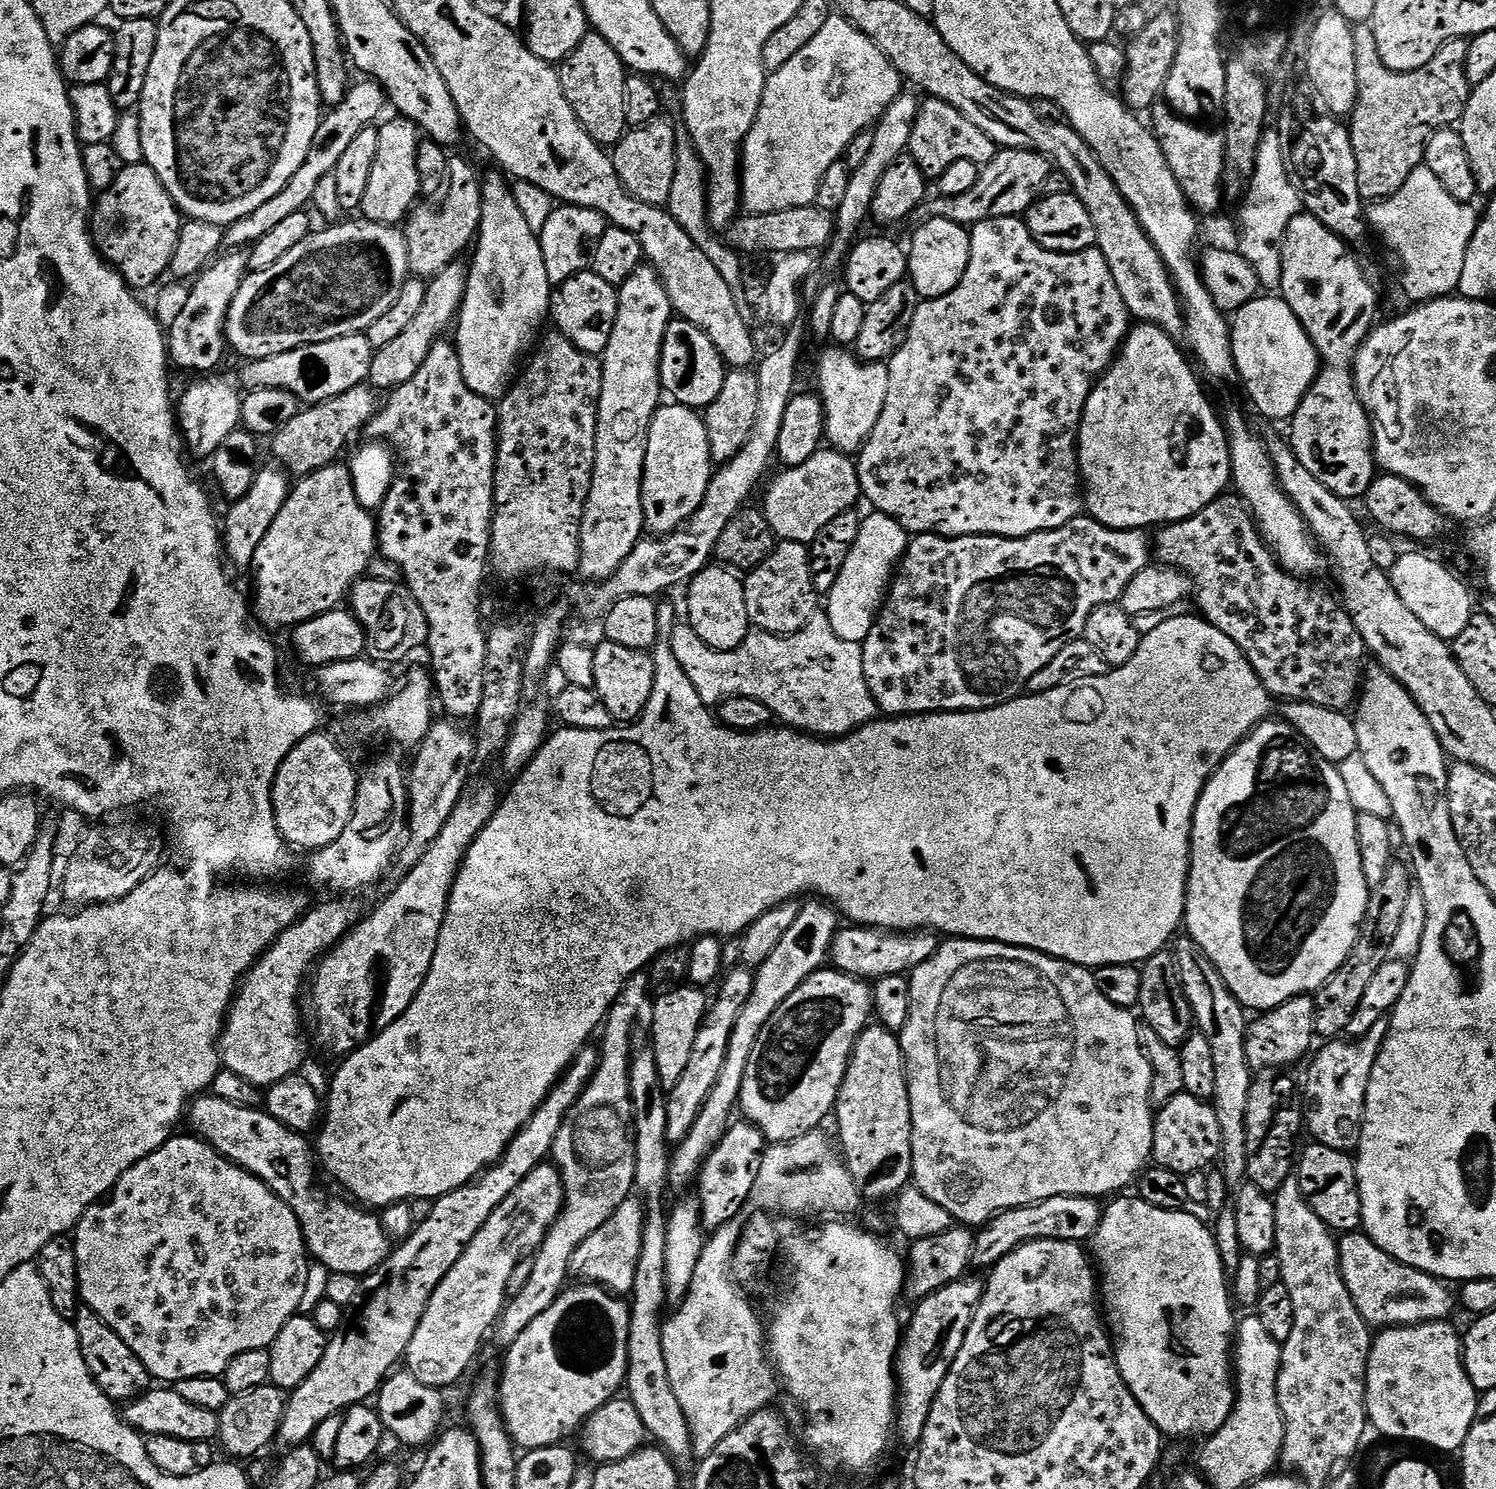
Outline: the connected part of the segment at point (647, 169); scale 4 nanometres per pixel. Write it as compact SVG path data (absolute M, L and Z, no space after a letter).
M657 118L642 128L625 131L611 153L612 164L624 191L635 200L655 206L667 205L674 183L675 154L678 132L664 118Z

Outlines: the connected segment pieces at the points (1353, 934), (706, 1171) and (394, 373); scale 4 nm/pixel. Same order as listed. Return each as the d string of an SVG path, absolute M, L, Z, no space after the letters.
M1269 718L1256 725L1239 744L1233 748L1208 780L1208 785L1196 803L1192 815L1192 843L1190 845L1190 863L1188 865L1188 887L1184 898L1183 927L1188 927L1187 939L1193 940L1200 953L1216 968L1216 973L1224 980L1232 996L1245 1010L1257 1008L1257 1013L1269 1012L1271 1008L1282 1006L1290 998L1315 993L1316 989L1338 971L1345 967L1352 947L1362 936L1364 915L1368 909L1370 889L1366 874L1362 874L1362 854L1358 850L1356 817L1358 813L1351 804L1346 785L1342 780L1339 767L1331 760L1320 756L1311 744L1287 722L1279 724L1275 718Z
M738 1120L724 1133L715 1148L706 1157L698 1175L698 1209L701 1225L710 1232L723 1229L734 1219L740 1208L749 1201L760 1170L766 1141L761 1132L747 1121Z
M464 262L447 264L439 275L433 276L427 281L424 301L414 322L410 322L410 326L406 326L406 330L402 330L402 334L398 334L398 338L394 338L394 342L373 351L370 374L367 379L367 383L371 387L377 390L383 390L383 388L395 390L401 388L406 382L410 382L410 378L414 378L414 374L418 374L418 370L422 366L422 362L426 362L430 350L443 337L440 335L447 330L448 323L450 323L450 328L453 321L457 319L460 304L464 301L464 292L468 289L469 265L460 263Z

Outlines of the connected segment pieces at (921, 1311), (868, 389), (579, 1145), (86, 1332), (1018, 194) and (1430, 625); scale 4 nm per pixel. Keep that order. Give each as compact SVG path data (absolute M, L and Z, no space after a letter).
M964 1279L952 1281L946 1287L924 1297L915 1305L915 1317L909 1326L907 1323L894 1368L897 1373L897 1385L900 1387L901 1403L912 1412L925 1411L940 1392L949 1365L946 1358L940 1358L940 1350L946 1330L952 1326L951 1320L956 1320L963 1314L966 1304L975 1306L981 1300L983 1285L974 1280Z
M828 346L816 364L816 384L824 404L827 443L832 443L829 445L838 452L859 453L882 414L882 406L886 406L886 390L890 386L887 363L865 364L843 347Z
M613 1005L608 1011L602 1031L599 1033L600 1061L596 1064L596 1072L591 1082L584 1088L578 1102L574 1102L574 1106L566 1114L554 1138L550 1153L551 1163L560 1173L560 1180L564 1183L563 1210L568 1216L572 1216L572 1220L576 1220L576 1224L584 1224L584 1228L593 1228L593 1230L602 1227L616 1213L620 1203L633 1195L636 1182L636 1128L632 1124L632 1091L630 1090L634 1030L628 1026L628 1020L631 1019L630 1006Z
M80 1306L74 1323L86 1370L90 1370L90 1378L98 1386L98 1390L102 1390L107 1400L131 1402L149 1391L150 1377L146 1366L142 1366L134 1350L130 1350L130 1346L126 1346L126 1342L122 1342L122 1338L118 1338L114 1330L110 1330L108 1323L99 1314L87 1306Z
M1017 148L997 151L995 158L981 167L978 182L974 182L971 190L966 190L966 194L958 194L958 198L953 200L936 198L930 210L931 215L944 216L947 220L965 226L1003 216L1023 217L1028 209L1041 199L1046 178L1050 177L1053 169L1052 161L1037 152Z
M1408 552L1405 556L1404 553L1397 555L1390 575L1398 598L1402 598L1406 610L1410 610L1410 614L1414 614L1414 618L1418 618L1426 630L1449 642L1456 640L1458 634L1466 630L1474 615L1472 596L1467 586L1446 565L1431 560L1424 552Z

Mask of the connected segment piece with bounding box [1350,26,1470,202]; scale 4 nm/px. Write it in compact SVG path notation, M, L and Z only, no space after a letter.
M1371 27L1355 29L1354 50L1357 58L1357 102L1350 115L1350 131L1354 158L1358 162L1358 190L1366 202L1387 200L1410 178L1415 168L1424 164L1424 146L1439 128L1455 125L1468 104L1470 85L1466 78L1468 40L1447 40L1422 66L1413 72L1395 72L1387 68L1378 54Z

